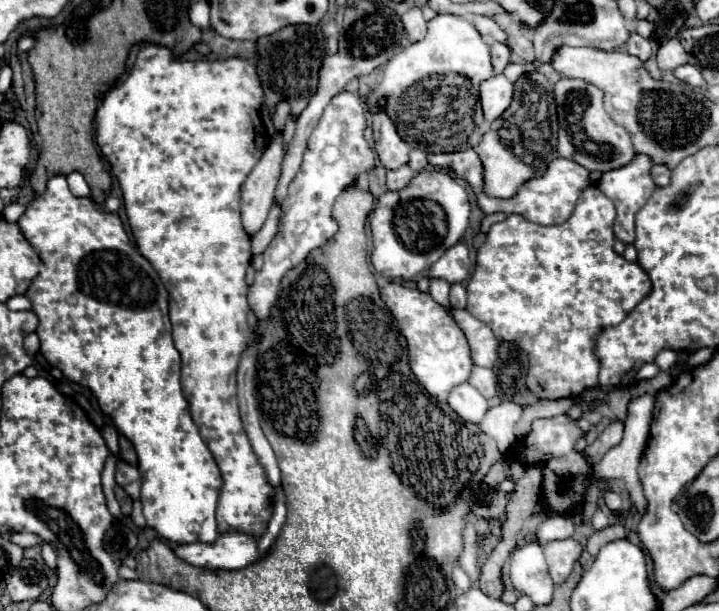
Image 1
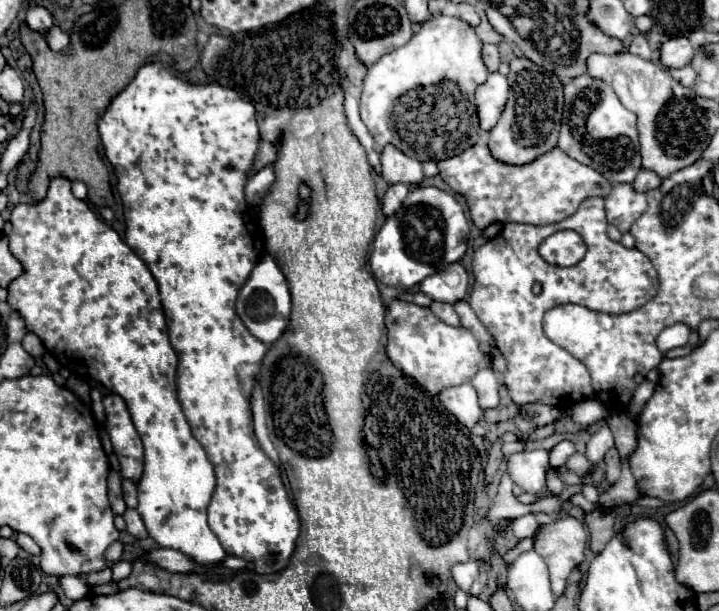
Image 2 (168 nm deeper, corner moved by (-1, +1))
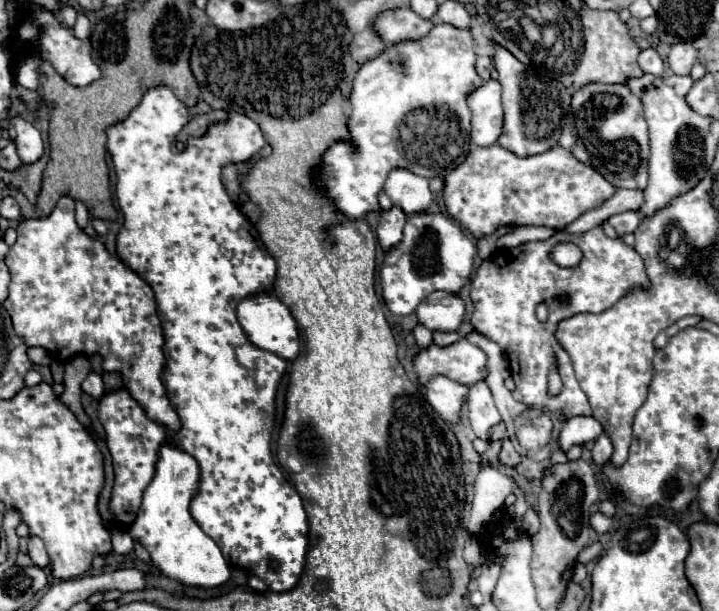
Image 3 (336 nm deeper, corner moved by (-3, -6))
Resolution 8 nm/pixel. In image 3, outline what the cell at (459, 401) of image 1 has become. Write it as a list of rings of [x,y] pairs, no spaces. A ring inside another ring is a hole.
[[[439,375],[439,377],[431,379],[431,383],[425,385],[425,395],[427,395],[427,401],[431,403],[431,407],[447,423],[455,425],[461,421],[461,409],[463,409],[463,403],[467,401],[469,387]]]

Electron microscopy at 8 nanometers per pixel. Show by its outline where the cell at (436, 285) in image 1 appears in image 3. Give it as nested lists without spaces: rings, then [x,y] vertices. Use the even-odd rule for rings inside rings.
[[[433,331],[433,341],[437,345],[451,345],[455,341],[459,341],[461,335],[457,331],[449,331],[449,333],[443,333],[443,331]]]

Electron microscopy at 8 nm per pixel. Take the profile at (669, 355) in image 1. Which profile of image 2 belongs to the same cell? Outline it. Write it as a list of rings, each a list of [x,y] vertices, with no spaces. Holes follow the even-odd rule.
[[[673,324],[669,328],[665,328],[659,336],[657,336],[657,348],[665,354],[671,348],[677,346],[685,346],[689,338],[689,326],[687,324]]]

